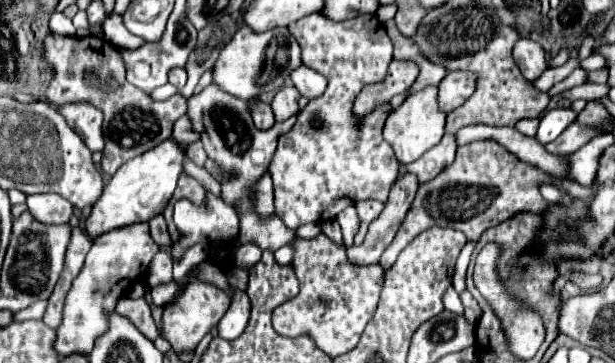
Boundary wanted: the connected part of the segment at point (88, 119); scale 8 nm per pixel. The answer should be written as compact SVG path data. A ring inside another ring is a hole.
M65 103L59 107L61 115L67 119L69 127L79 133L83 143L95 153L103 151L105 139L103 139L103 113L93 107L91 103Z

